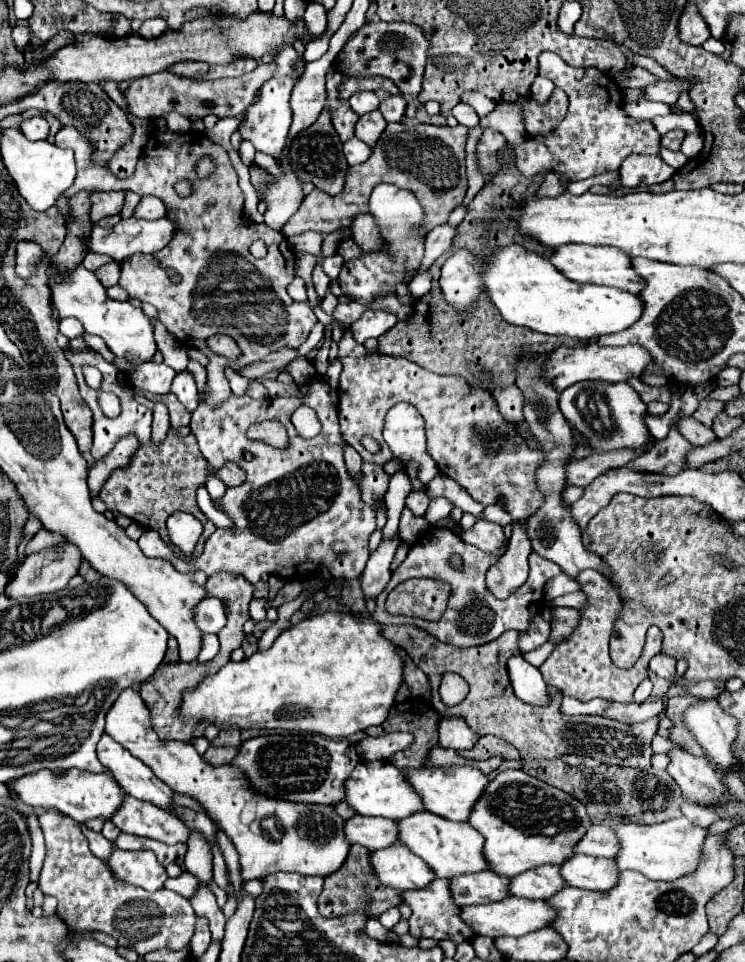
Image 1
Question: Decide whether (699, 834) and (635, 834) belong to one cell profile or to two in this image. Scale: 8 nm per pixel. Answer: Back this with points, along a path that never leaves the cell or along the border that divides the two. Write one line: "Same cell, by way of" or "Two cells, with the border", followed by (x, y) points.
Same cell, by way of (666, 850)

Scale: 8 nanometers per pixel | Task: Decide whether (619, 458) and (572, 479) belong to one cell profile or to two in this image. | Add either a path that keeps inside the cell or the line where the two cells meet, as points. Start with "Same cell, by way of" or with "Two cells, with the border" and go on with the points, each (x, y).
Same cell, by way of (594, 459)

